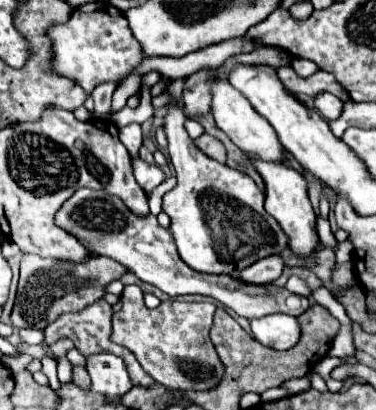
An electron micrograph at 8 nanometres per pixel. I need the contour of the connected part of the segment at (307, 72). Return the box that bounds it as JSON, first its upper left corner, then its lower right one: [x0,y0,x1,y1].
[291,58,319,78]

